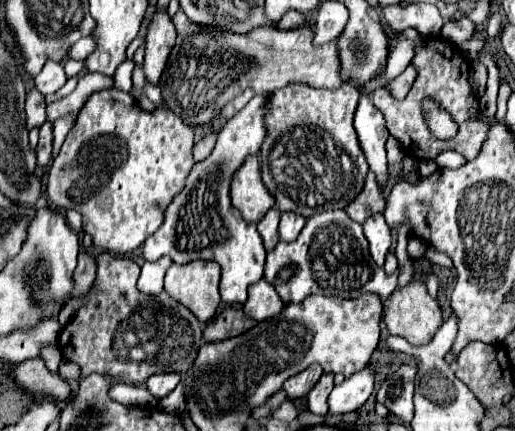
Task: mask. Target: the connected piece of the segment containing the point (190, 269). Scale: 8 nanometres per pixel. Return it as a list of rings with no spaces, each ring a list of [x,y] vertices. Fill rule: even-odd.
[[[195,260],[189,264],[171,264],[165,272],[165,290],[187,306],[201,324],[217,314],[219,298],[219,264],[211,260]]]

